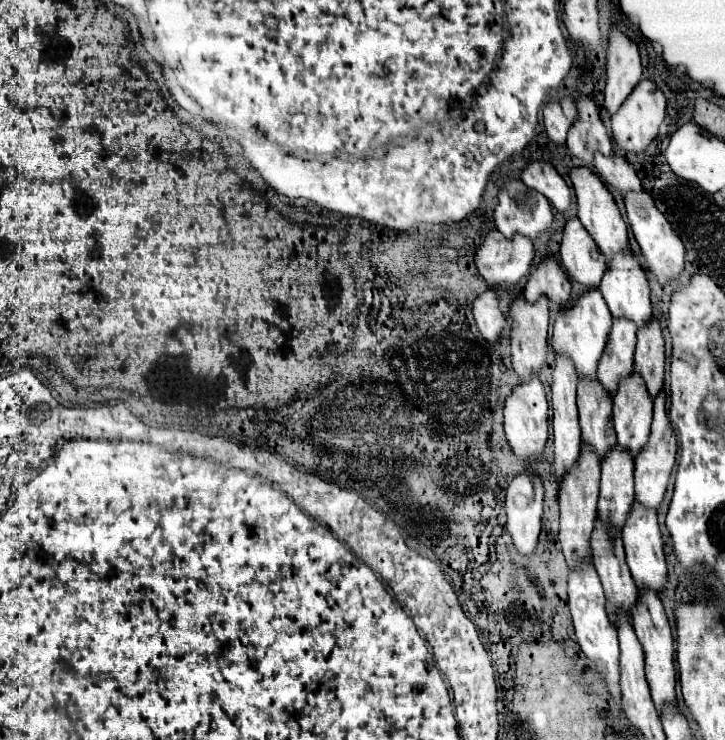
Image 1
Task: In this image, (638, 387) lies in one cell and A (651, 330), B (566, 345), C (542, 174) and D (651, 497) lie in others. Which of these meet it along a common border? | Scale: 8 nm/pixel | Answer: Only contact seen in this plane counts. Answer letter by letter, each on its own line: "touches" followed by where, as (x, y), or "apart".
A: touches (645, 384)
B: apart
C: apart
D: touches (649, 429)

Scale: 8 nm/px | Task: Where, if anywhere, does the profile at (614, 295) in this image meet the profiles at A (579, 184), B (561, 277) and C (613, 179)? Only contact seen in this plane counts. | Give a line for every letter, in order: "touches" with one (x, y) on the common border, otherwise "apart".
A: touches (613, 256)
B: apart
C: apart

